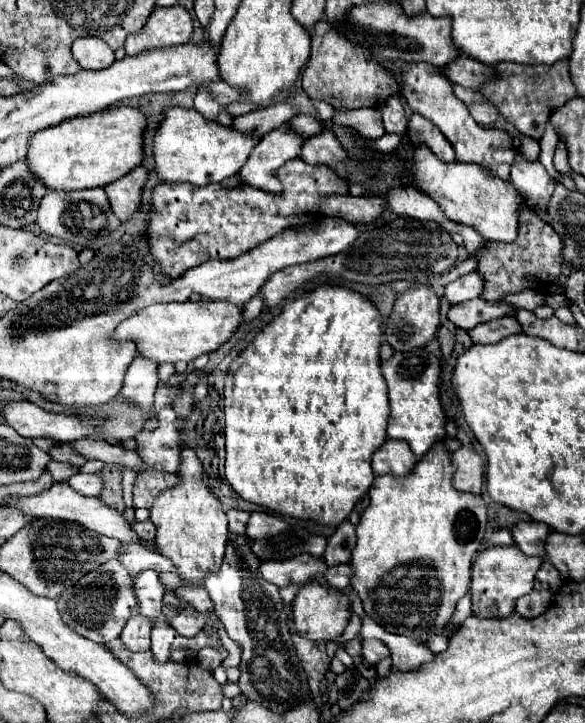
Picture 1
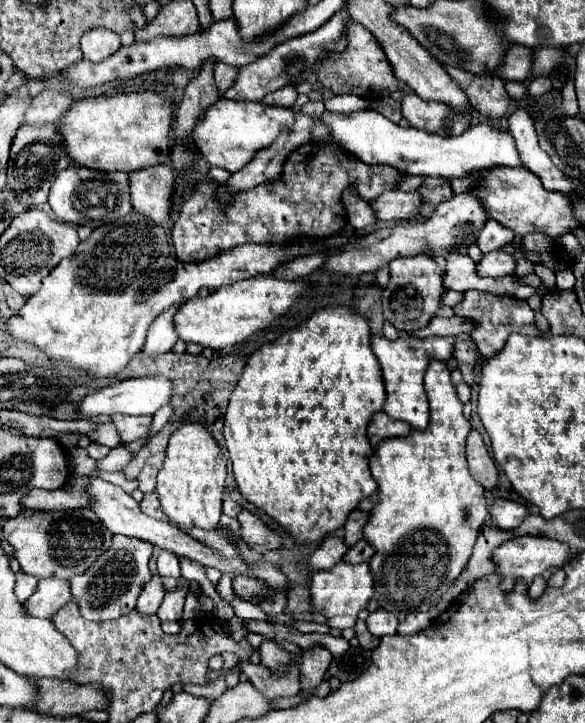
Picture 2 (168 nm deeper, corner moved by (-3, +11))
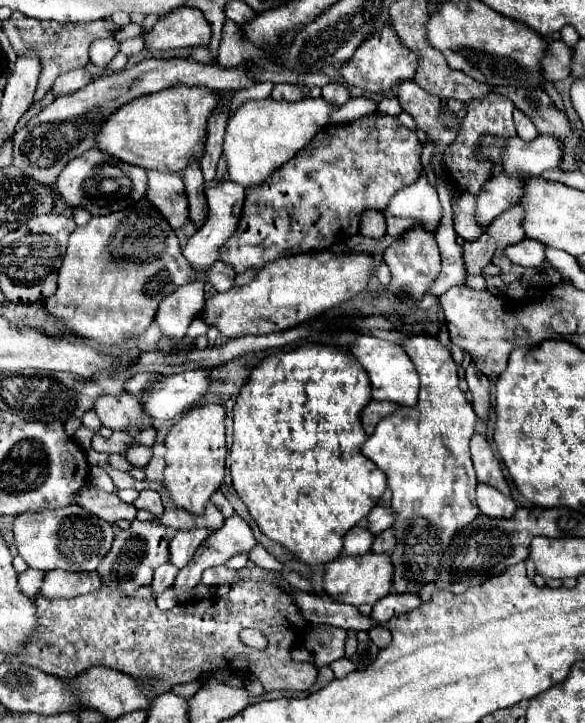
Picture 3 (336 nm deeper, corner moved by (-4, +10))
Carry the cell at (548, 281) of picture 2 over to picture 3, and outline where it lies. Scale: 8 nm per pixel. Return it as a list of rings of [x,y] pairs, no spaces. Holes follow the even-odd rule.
[[[524,239],[516,245],[508,245],[504,249],[506,257],[514,263],[514,265],[520,265],[520,267],[530,267],[530,269],[540,269],[546,261],[544,257],[544,243],[540,241],[534,241],[534,239]]]

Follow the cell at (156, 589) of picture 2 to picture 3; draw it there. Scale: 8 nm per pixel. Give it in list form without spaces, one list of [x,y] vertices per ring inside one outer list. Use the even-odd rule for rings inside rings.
[[[170,563],[158,567],[156,573],[154,573],[154,581],[152,581],[152,585],[150,585],[152,593],[158,595],[158,593],[170,589],[172,583],[174,583],[174,579],[176,579],[176,573],[178,573],[178,569],[176,569],[174,565],[170,565]]]

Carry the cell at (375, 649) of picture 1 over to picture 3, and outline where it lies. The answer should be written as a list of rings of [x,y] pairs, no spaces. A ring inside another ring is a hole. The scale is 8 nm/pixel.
[[[390,593],[386,597],[382,597],[374,609],[372,609],[372,621],[380,623],[380,625],[386,625],[394,615],[400,615],[400,613],[410,613],[412,609],[420,607],[422,601],[418,595],[412,595],[412,593],[402,593],[402,595],[396,595],[396,593]]]

